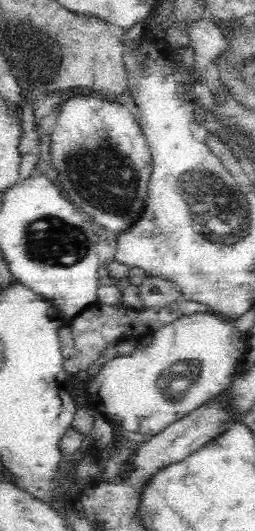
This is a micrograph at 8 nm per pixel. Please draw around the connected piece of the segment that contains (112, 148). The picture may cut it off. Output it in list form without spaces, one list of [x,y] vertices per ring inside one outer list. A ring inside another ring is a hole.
[[[87,92],[68,98],[54,111],[57,123],[48,139],[50,162],[57,174],[55,183],[73,205],[93,218],[97,228],[104,231],[110,229],[116,235],[128,230],[144,210],[152,172],[151,150],[135,115],[124,104],[110,101],[110,97]]]

